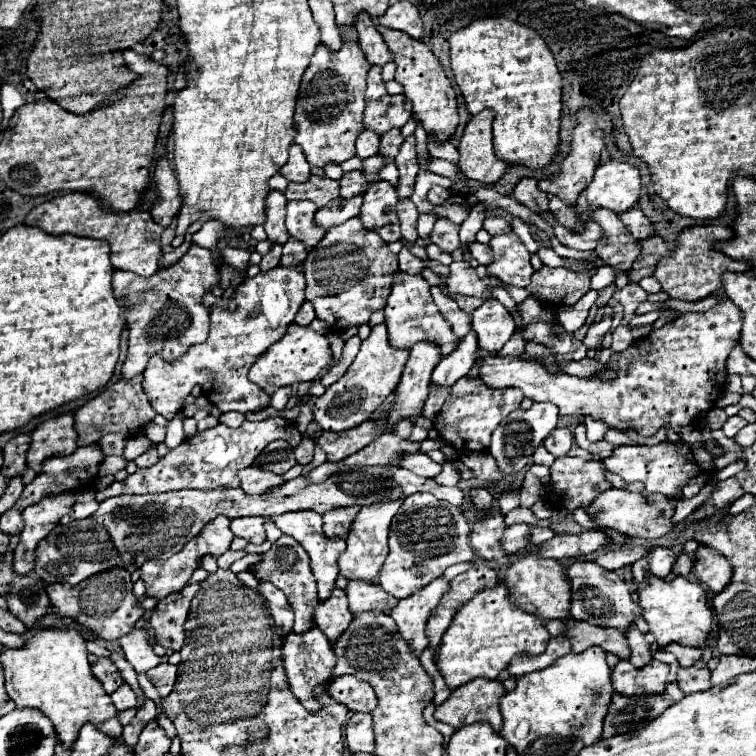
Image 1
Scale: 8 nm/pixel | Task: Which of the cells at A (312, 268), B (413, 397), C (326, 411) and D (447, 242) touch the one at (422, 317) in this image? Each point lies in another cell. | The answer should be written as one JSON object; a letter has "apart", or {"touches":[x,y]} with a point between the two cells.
{"A":{"touches":[390,276]},"B":{"touches":[430,342]},"C":{"touches":[389,340]},"D":"apart"}

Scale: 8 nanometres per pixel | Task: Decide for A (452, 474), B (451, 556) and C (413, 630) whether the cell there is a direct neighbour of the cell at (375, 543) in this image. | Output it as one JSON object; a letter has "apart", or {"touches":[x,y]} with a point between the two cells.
{"A":"apart","B":{"touches":[388,540]},"C":"apart"}

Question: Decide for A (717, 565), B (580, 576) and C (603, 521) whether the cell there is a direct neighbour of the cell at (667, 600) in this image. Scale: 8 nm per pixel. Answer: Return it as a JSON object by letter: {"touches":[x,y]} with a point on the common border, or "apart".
{"A":{"touches":[704,587]},"B":{"touches":[640,608]},"C":"apart"}

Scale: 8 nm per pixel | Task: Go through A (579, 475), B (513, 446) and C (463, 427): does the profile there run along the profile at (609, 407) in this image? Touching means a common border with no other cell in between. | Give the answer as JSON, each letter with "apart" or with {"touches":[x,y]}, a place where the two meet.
{"A":"apart","B":{"touches":[551,403]},"C":{"touches":[502,387]}}

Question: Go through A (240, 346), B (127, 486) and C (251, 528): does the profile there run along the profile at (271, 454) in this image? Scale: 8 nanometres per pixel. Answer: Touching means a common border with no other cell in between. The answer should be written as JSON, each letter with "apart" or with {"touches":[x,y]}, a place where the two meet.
{"A":"apart","B":{"touches":[270,443]},"C":"apart"}

